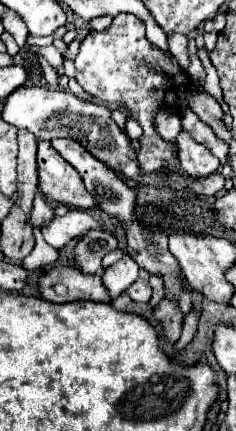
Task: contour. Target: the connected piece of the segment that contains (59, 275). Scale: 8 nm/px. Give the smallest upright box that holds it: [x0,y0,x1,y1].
[38,266,112,304]

